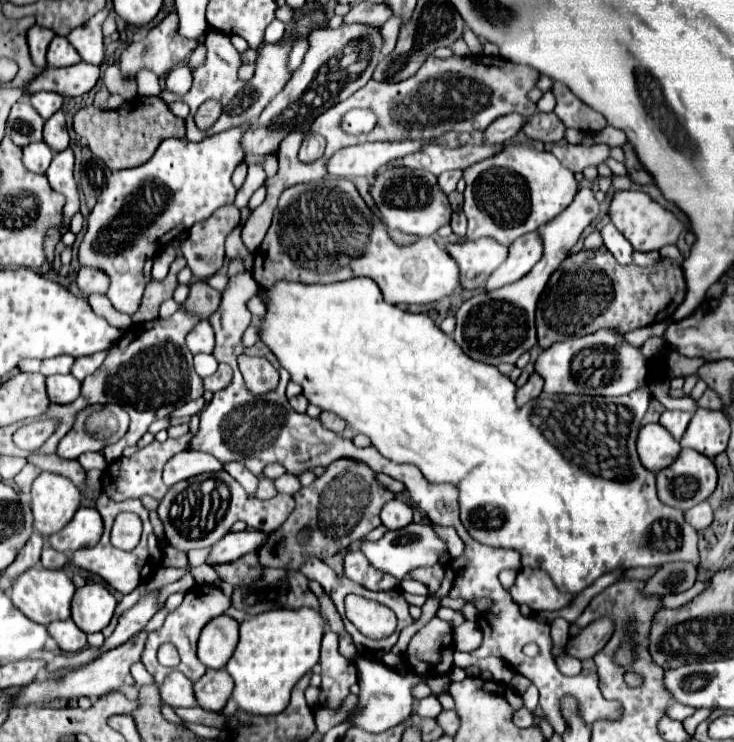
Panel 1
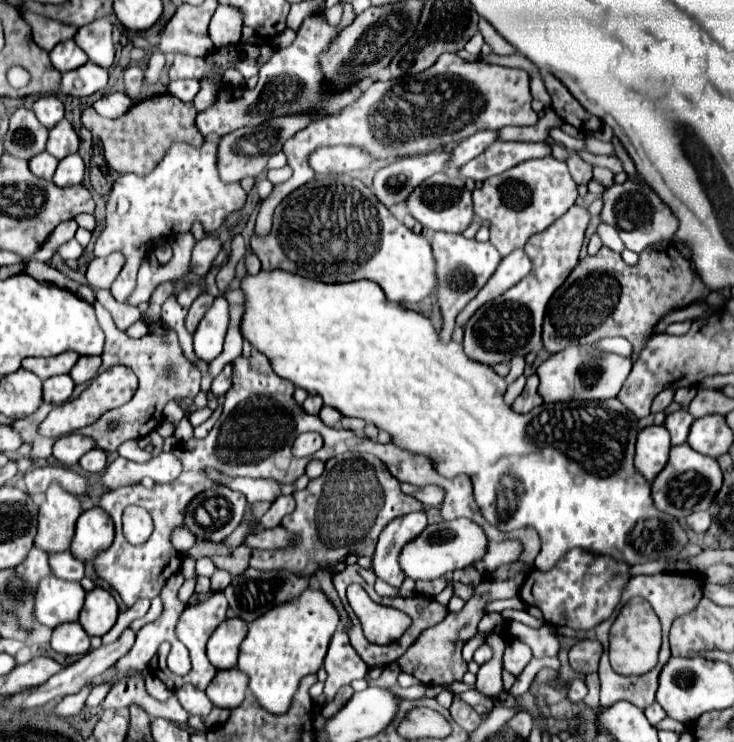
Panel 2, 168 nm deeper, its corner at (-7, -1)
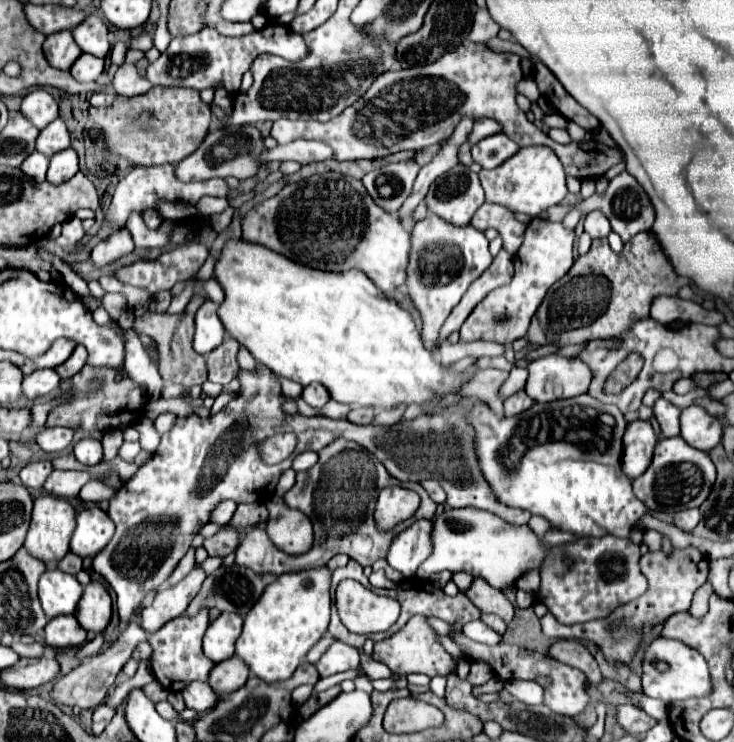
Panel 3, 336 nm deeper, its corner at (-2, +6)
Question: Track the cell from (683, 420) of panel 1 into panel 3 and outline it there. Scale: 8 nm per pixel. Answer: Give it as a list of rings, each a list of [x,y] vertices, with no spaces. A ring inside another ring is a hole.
[[[658,399],[652,407],[654,411],[654,417],[660,425],[660,431],[662,431],[662,437],[674,437],[680,433],[680,409],[674,407],[670,401],[666,399]]]

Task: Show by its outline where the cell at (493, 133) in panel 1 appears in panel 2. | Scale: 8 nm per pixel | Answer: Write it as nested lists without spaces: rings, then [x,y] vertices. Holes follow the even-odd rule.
[[[477,132],[473,136],[465,138],[451,152],[451,164],[447,164],[447,170],[459,170],[465,162],[469,162],[471,158],[485,152],[493,142],[497,142],[497,132]]]

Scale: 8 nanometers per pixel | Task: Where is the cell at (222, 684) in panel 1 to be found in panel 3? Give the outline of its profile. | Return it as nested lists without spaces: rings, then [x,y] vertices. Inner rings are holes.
[[[232,655],[230,659],[224,659],[222,663],[214,665],[208,683],[218,695],[226,695],[240,689],[248,681],[248,677],[250,677],[248,665],[240,657]]]

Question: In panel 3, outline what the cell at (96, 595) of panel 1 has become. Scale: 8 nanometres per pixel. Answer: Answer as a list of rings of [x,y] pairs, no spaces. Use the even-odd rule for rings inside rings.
[[[92,581],[84,587],[84,595],[74,617],[86,631],[102,633],[108,627],[112,617],[112,599],[98,581]]]

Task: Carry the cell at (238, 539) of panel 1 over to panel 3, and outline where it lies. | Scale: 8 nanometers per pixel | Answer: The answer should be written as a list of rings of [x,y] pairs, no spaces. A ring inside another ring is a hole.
[[[272,495],[266,501],[268,507],[268,535],[272,539],[272,543],[290,553],[290,555],[298,555],[298,553],[306,553],[312,545],[312,521],[310,517],[306,517],[302,511],[292,509],[284,503],[284,497]]]

